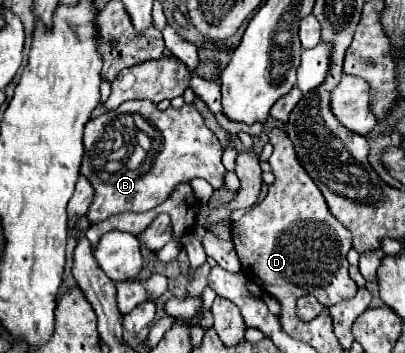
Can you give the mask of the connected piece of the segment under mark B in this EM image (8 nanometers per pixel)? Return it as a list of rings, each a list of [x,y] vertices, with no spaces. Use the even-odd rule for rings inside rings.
[[[126,101],[118,109],[90,119],[84,127],[84,159],[80,173],[88,177],[96,191],[86,217],[90,223],[98,223],[124,211],[150,211],[166,201],[178,183],[190,181],[194,177],[202,177],[214,189],[220,189],[226,173],[220,157],[222,145],[206,127],[204,117],[196,111],[194,103],[188,103],[182,109],[168,107],[160,111],[150,101]],[[128,113],[142,115],[158,133],[140,131],[136,123],[128,121]],[[138,145],[146,151],[146,155],[150,155],[144,159],[144,165],[142,161],[132,161]]]

